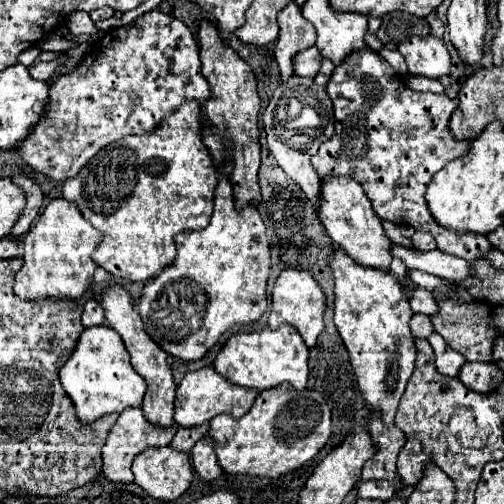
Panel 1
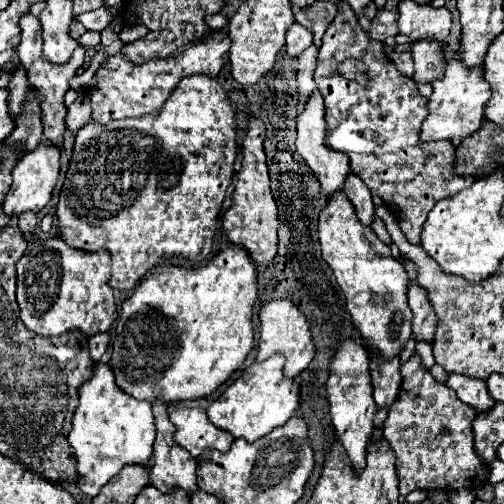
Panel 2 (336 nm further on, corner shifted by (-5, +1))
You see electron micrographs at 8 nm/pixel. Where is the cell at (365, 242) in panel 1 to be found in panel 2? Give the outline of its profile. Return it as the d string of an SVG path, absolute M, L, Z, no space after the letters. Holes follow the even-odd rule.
M318 88L310 94L310 100L306 100L304 108L300 110L298 118L296 118L296 148L298 148L298 154L304 158L304 162L312 168L314 176L318 178L318 182L322 184L324 192L326 194L332 194L336 190L340 190L344 186L344 180L350 172L350 164L348 164L348 156L342 154L342 152L336 152L332 148L328 148L324 144L326 140L326 120L324 120L324 100L322 100L322 94L318 92Z

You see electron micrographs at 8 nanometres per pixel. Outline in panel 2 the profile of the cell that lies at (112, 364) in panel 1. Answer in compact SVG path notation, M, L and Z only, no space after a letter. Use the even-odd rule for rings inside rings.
M108 364L94 366L94 376L80 388L80 404L74 412L72 430L68 434L68 442L76 450L78 488L86 496L94 498L124 466L138 464L148 468L152 464L154 438L156 426L152 404L122 392L114 382L114 374Z

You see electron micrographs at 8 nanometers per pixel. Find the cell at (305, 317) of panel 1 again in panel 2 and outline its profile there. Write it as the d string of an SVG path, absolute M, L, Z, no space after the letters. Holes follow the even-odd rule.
M274 300L260 308L258 320L260 320L260 342L258 342L256 362L262 362L272 354L282 354L286 358L284 376L296 378L314 358L314 342L312 342L308 318L300 314L290 300Z

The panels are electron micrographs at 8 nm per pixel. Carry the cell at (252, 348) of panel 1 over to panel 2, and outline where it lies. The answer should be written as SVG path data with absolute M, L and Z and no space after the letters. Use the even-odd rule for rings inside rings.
M274 354L268 360L254 362L250 368L246 368L244 374L234 384L230 384L216 402L210 404L206 410L208 420L216 428L230 432L234 438L244 438L246 442L254 442L270 434L274 428L286 424L292 412L298 408L298 386L294 380L284 378L282 364L284 358Z

